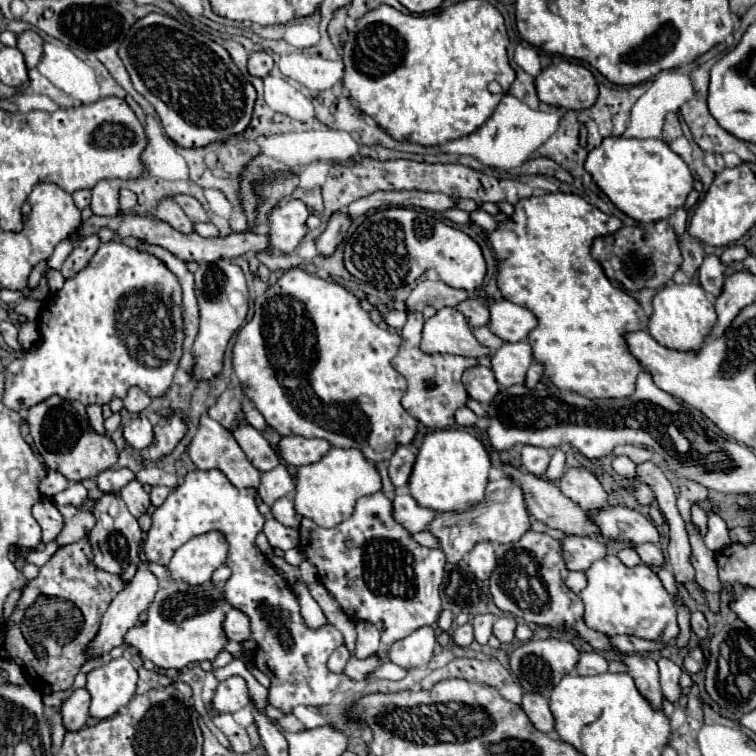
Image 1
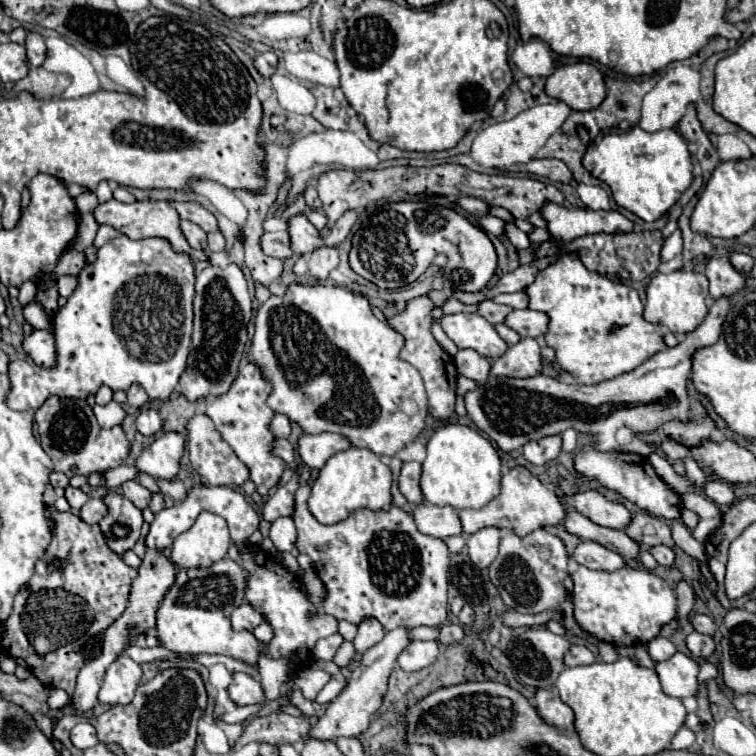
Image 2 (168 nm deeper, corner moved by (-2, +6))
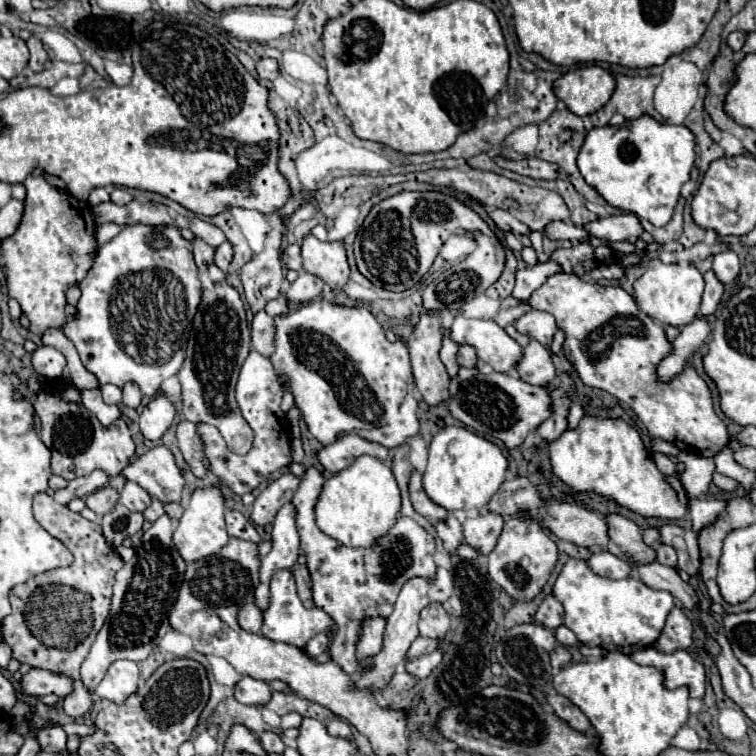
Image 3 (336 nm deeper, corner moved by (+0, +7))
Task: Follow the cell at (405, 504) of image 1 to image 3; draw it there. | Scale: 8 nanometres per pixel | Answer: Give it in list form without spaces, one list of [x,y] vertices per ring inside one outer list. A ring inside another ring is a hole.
[[[447,513],[447,519],[435,521],[433,527],[435,527],[439,539],[443,541],[445,549],[447,549],[449,553],[455,553],[457,545],[463,541],[463,527],[461,527],[459,519],[457,519],[453,513]]]

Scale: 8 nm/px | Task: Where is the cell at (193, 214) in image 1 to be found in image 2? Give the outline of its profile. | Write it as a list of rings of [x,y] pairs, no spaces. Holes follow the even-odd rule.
[[[177,202],[175,210],[177,210],[181,220],[191,220],[191,222],[199,224],[205,232],[217,232],[219,230],[215,216],[195,202]]]

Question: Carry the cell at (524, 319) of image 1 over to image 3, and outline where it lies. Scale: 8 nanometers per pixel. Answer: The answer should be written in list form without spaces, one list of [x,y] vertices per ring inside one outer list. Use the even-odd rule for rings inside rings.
[[[531,309],[527,311],[523,317],[519,317],[515,323],[515,329],[523,335],[529,335],[533,339],[537,339],[539,343],[543,343],[545,347],[551,345],[553,341],[553,335],[555,335],[555,319],[553,315],[545,313],[545,311],[537,311],[537,309]]]

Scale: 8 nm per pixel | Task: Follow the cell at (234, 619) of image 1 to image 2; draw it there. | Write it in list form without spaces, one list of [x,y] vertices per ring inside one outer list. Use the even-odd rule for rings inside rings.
[[[241,604],[239,608],[233,610],[231,614],[231,624],[235,630],[255,630],[263,622],[263,616],[251,608],[251,604]]]

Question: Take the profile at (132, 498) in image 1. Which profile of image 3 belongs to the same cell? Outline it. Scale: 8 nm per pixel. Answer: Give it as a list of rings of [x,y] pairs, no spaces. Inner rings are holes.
[[[127,481],[123,491],[121,491],[121,497],[119,501],[129,509],[129,511],[139,511],[143,513],[147,509],[147,505],[151,503],[151,495],[137,483],[133,481]]]

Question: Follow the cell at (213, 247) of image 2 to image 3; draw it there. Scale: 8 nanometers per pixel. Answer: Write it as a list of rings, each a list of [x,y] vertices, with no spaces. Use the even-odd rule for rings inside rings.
[[[229,241],[221,243],[221,245],[215,249],[215,265],[217,265],[219,269],[227,271],[227,265],[229,265],[231,257],[233,257],[233,247],[231,247]]]

